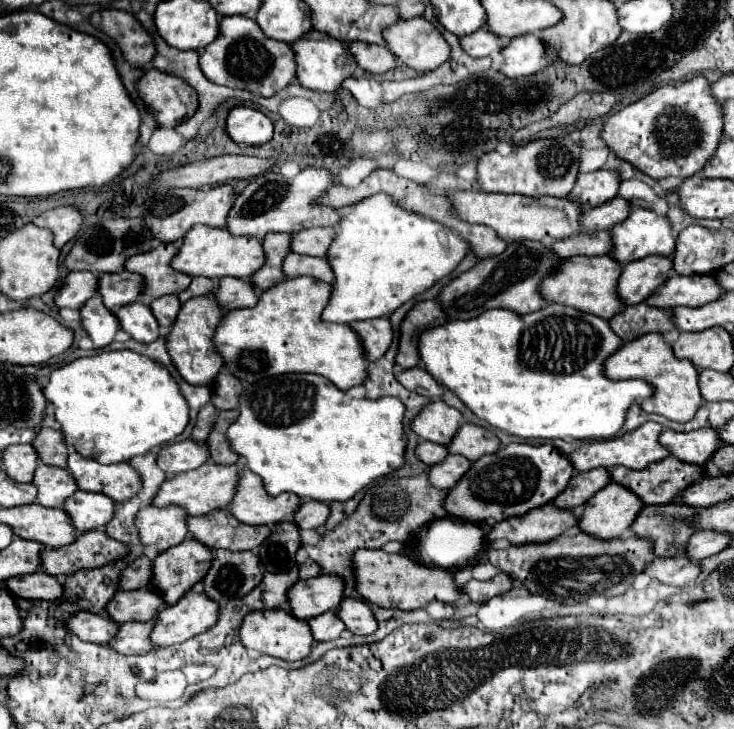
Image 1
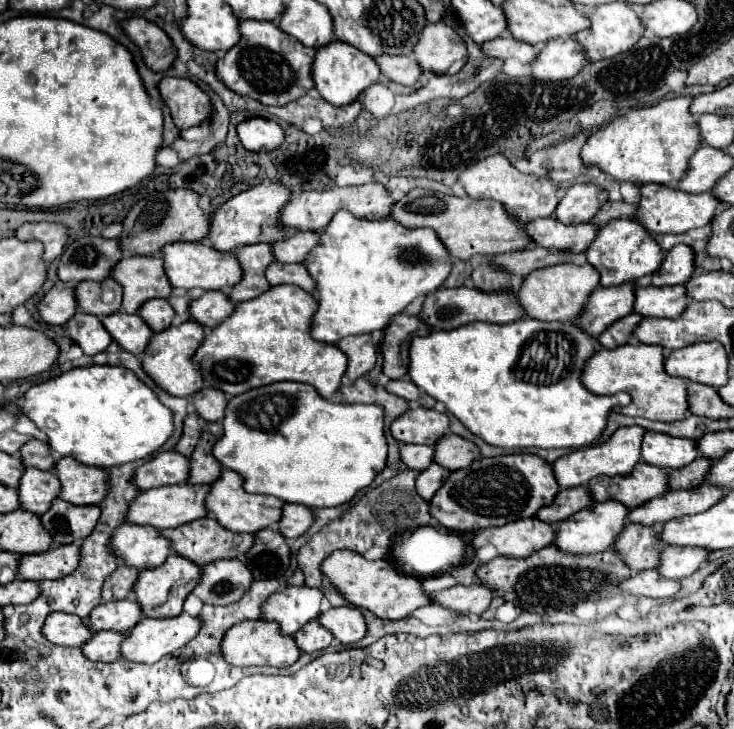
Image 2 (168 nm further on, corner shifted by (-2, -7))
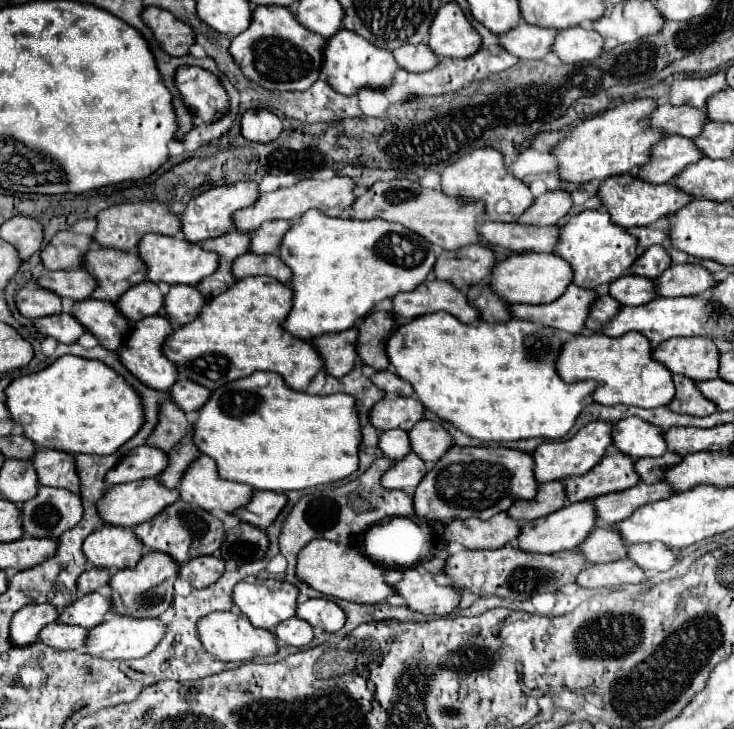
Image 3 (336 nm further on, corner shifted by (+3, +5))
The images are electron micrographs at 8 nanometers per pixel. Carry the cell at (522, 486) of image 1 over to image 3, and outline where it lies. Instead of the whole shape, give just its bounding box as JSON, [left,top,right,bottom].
[413,446,537,520]

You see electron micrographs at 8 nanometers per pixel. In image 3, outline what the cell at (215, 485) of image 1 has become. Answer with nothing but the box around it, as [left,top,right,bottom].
[97,478,179,526]

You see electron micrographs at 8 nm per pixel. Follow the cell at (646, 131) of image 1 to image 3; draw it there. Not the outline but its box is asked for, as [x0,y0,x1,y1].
[555,98,667,182]

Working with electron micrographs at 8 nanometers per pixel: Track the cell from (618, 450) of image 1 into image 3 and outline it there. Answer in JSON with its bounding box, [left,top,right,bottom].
[533,420,613,482]

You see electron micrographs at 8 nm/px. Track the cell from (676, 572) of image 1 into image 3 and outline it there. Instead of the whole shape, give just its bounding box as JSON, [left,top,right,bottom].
[579,558,645,588]

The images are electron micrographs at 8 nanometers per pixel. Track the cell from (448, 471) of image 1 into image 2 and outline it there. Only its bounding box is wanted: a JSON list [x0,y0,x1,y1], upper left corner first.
[416,464,450,502]

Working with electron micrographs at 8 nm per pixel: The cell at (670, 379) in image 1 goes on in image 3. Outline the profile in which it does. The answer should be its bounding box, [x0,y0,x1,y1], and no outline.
[559,334,675,408]

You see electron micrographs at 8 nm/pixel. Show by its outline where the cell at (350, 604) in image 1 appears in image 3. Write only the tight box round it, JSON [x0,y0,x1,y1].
[297,598,345,632]

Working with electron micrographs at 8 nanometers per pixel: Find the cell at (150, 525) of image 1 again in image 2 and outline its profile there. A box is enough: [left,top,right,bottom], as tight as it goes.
[110,524,170,570]

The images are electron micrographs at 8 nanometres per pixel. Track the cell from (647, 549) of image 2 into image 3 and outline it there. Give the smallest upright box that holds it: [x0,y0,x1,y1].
[579,526,629,564]

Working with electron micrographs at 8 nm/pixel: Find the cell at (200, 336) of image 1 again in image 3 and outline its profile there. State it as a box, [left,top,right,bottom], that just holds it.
[121,316,177,390]

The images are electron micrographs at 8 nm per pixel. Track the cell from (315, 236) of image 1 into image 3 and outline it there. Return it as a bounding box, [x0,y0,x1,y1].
[251,220,293,254]

